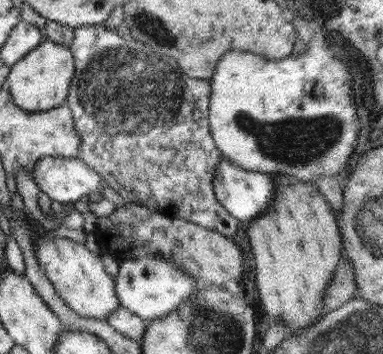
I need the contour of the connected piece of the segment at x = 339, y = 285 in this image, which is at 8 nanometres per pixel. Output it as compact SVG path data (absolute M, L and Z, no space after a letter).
M342 259L334 274L334 281L330 284L325 297L323 297L326 307L324 314L355 298L357 290L354 266L352 263L348 263L348 259Z

